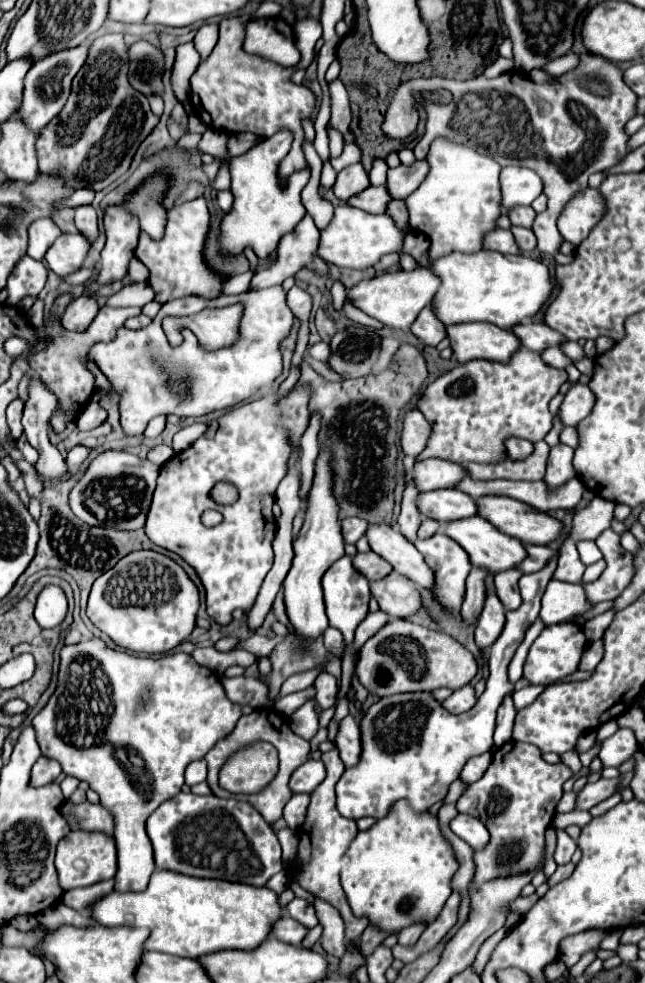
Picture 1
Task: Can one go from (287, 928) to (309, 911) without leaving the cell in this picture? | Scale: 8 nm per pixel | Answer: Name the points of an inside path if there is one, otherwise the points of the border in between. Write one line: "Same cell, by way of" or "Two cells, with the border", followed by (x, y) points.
Two cells, with the border (283, 911), (287, 911), (288, 915), (291, 916), (293, 920), (299, 921), (299, 924), (302, 924), (303, 926), (305, 926), (305, 928), (308, 929)

